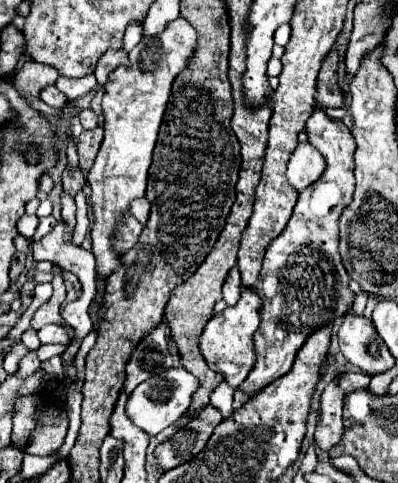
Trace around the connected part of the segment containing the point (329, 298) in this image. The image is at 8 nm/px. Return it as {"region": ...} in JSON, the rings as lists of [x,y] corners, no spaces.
{"region":[[[322,106],[314,108],[314,114],[306,122],[308,140],[326,158],[324,178],[316,180],[298,198],[294,214],[284,228],[284,234],[268,246],[256,290],[262,298],[262,324],[254,334],[256,364],[240,390],[250,396],[274,382],[292,368],[292,360],[308,340],[308,336],[320,326],[328,326],[346,314],[354,304],[354,292],[348,288],[350,278],[344,270],[338,252],[338,218],[342,210],[352,202],[354,178],[352,178],[352,154],[356,142],[348,126],[342,120],[334,120]]]}

